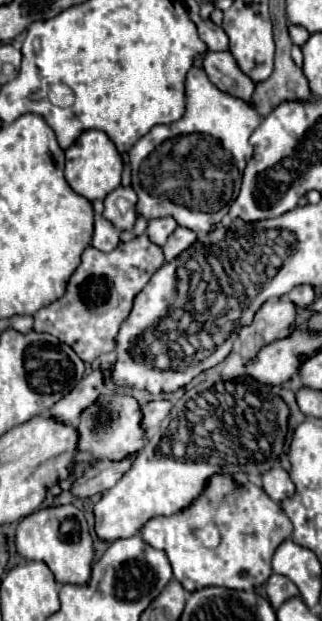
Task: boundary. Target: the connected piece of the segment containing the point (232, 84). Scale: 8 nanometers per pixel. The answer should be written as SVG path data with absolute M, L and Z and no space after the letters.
M229 51L203 53L203 71L211 79L211 83L215 83L225 93L231 93L233 97L239 97L243 101L251 99L255 83L245 73L241 73Z

